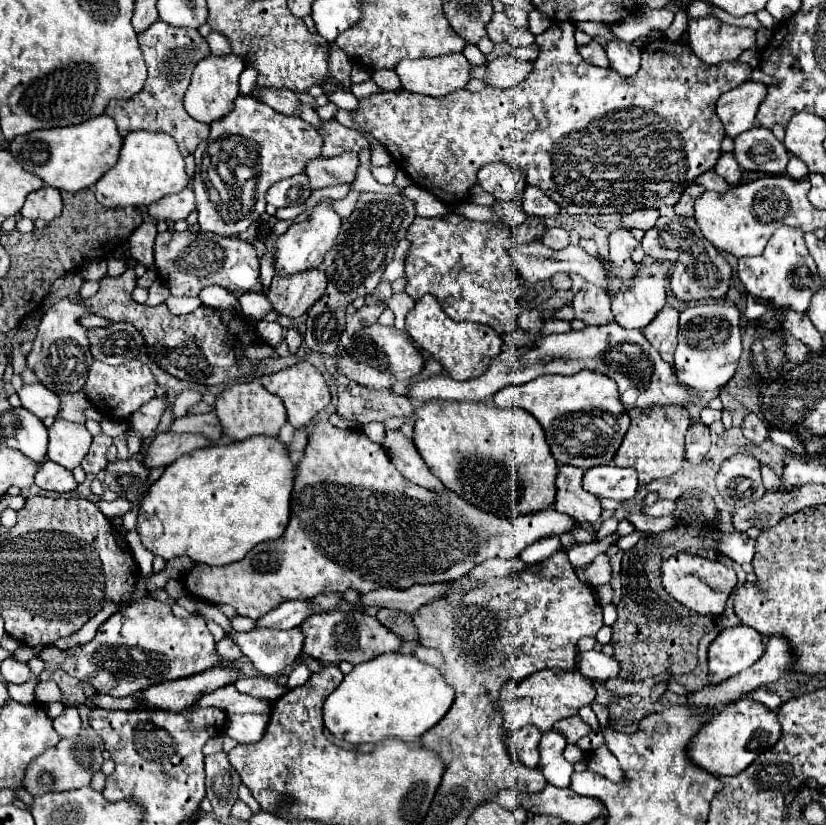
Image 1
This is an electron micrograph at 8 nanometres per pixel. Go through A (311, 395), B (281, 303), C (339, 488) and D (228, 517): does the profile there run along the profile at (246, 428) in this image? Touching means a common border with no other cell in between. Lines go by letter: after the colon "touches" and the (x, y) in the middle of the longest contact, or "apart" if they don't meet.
A: touches (277, 396)
B: apart
C: apart
D: touches (254, 435)

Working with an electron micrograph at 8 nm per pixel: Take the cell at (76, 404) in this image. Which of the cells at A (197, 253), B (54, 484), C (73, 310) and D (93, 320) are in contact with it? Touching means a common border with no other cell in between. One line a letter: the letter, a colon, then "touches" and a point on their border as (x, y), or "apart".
A: apart
B: apart
C: touches (71, 392)
D: apart

